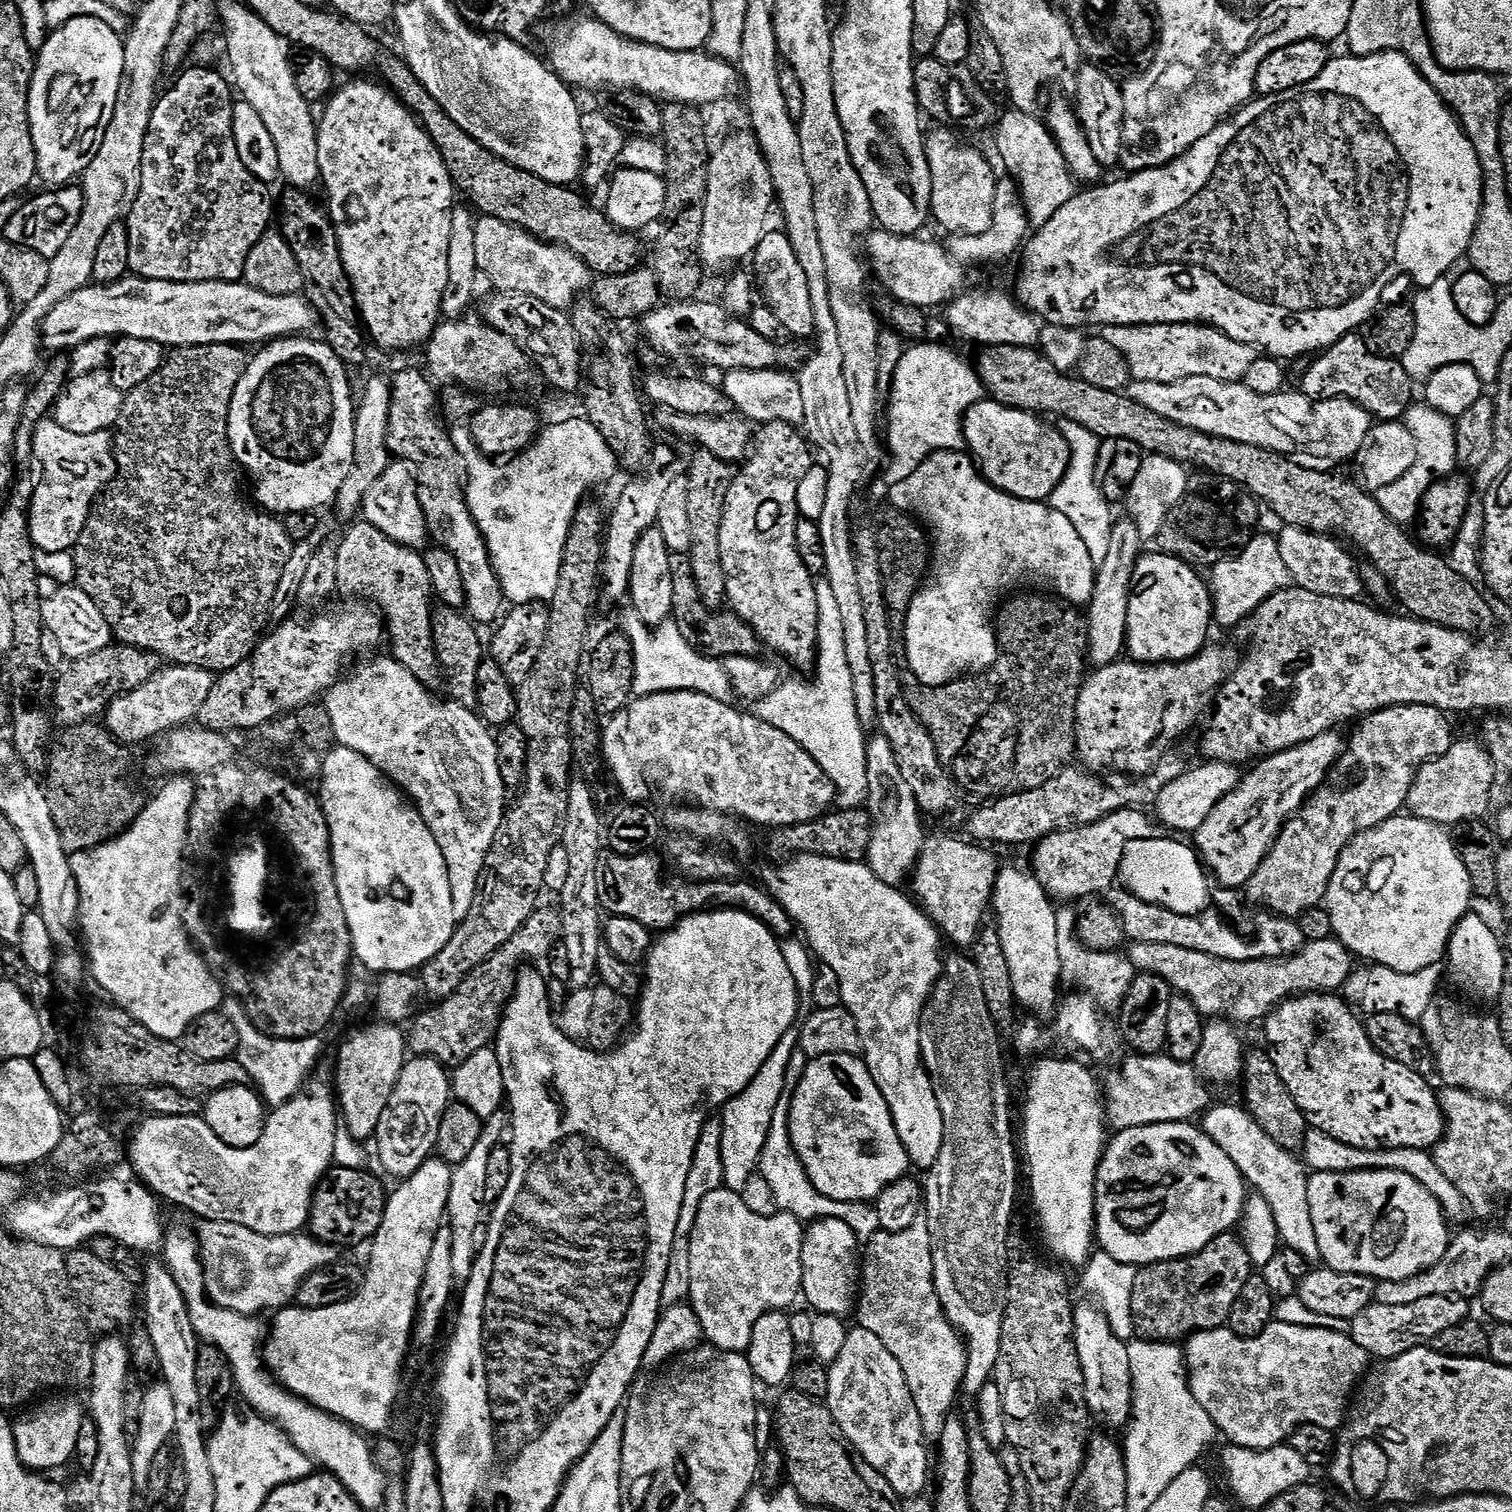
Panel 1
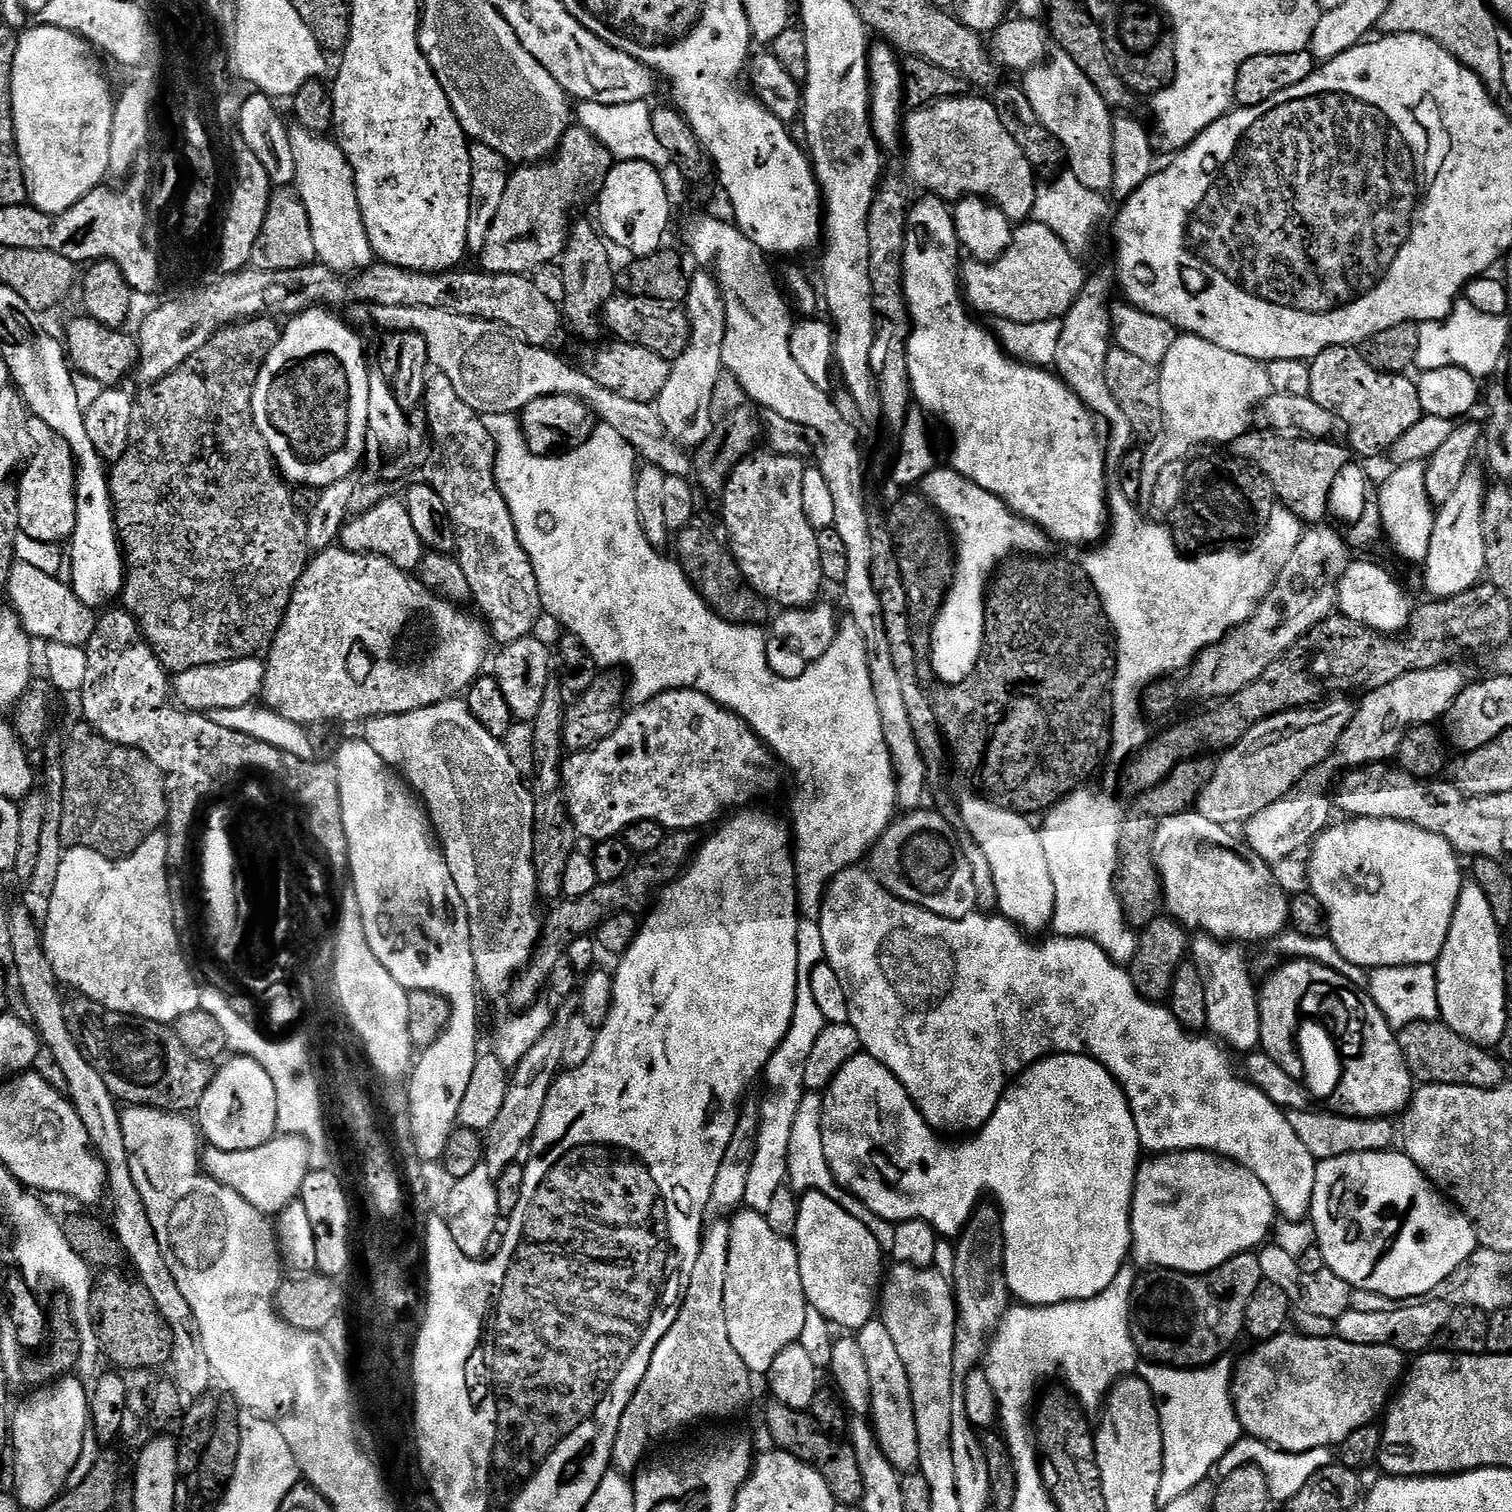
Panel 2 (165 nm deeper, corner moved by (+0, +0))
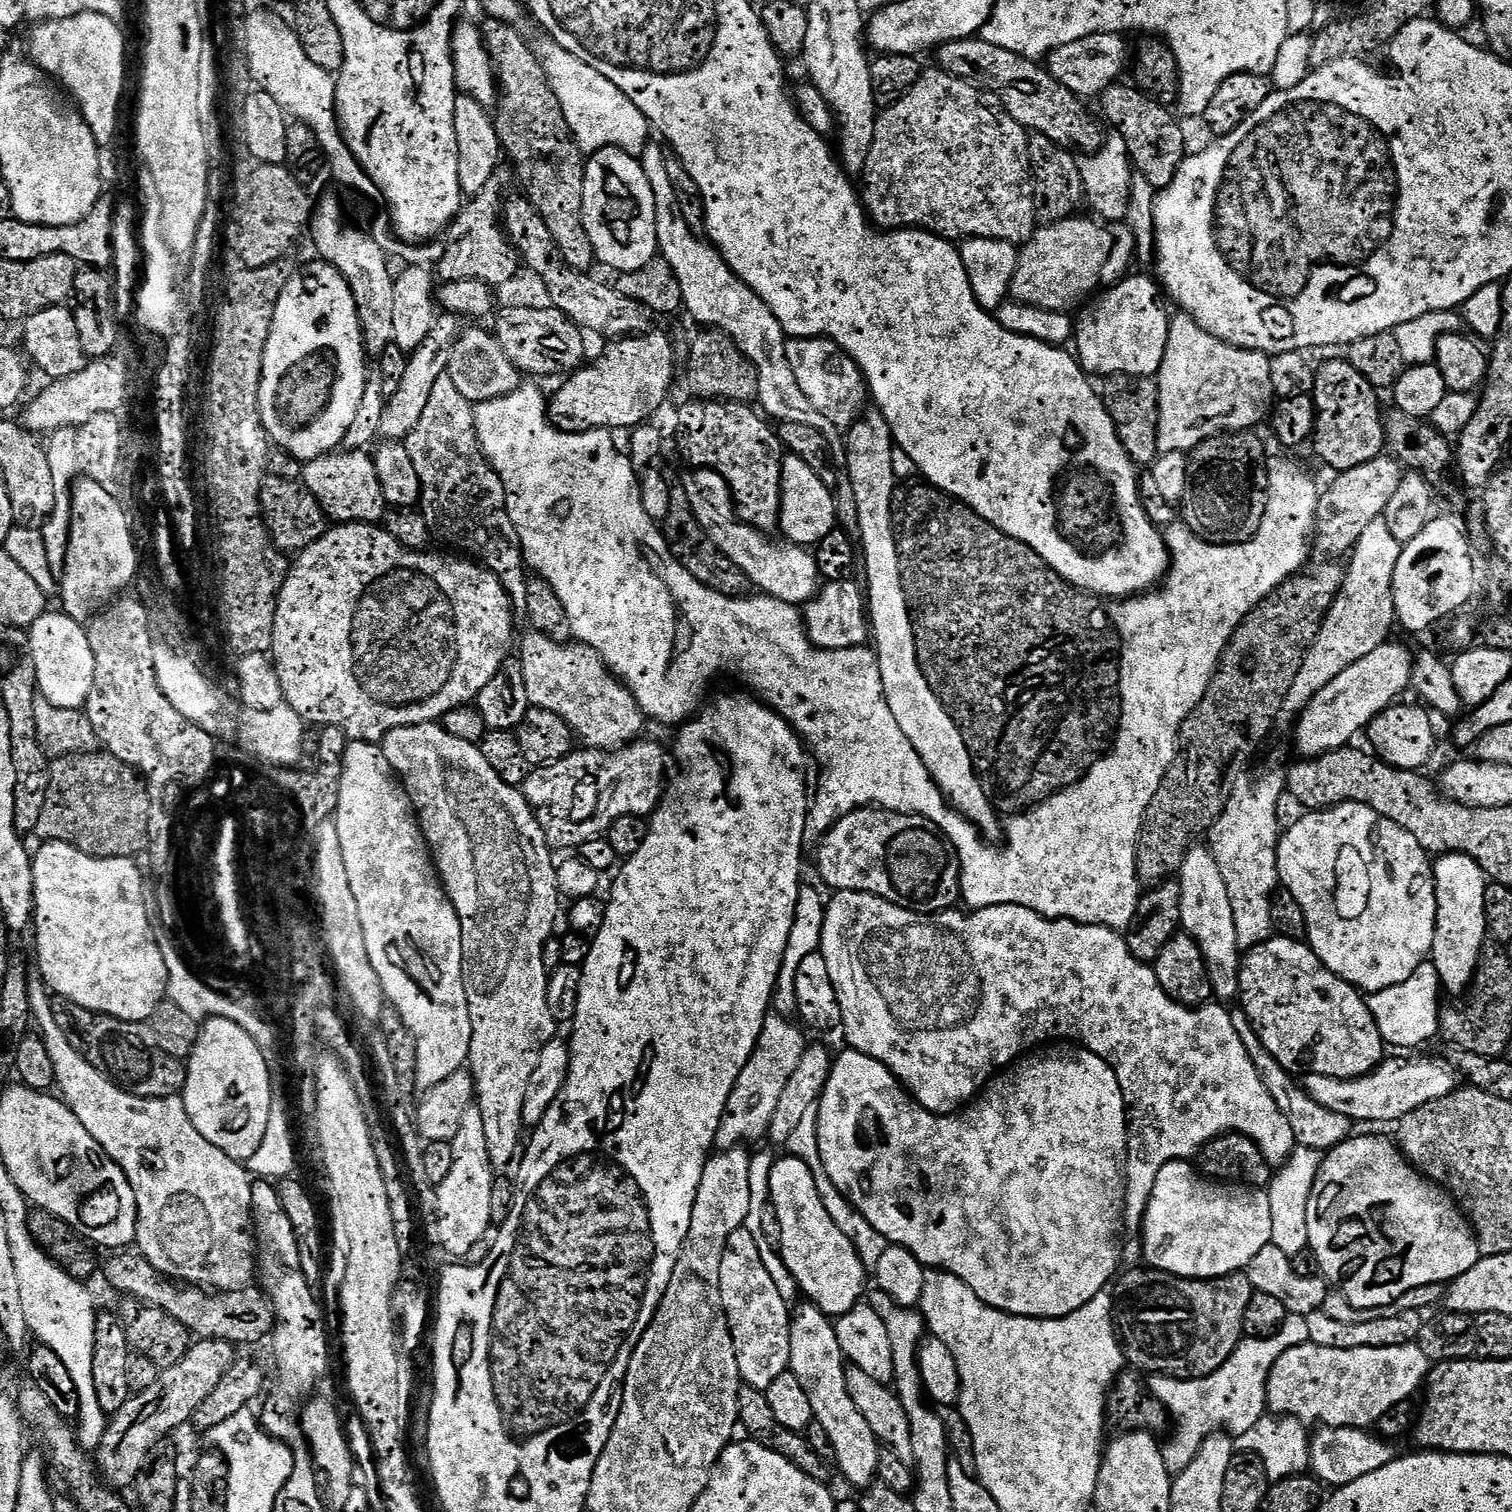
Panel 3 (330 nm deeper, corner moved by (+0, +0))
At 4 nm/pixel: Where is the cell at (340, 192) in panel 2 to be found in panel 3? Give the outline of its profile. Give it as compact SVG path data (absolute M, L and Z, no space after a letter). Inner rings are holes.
M328 192L315 205L310 221L310 236L320 251L319 259L334 265L346 278L360 311L360 325L364 331L364 351L369 357L380 358L394 338L394 272L388 269L389 257L371 234L351 228L344 217L344 204Z

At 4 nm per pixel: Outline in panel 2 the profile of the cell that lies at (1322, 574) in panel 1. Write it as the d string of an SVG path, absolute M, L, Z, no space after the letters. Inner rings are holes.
M1353 559L1336 585L1339 611L1354 622L1376 632L1400 634L1407 629L1412 616L1413 601L1408 601L1404 588L1384 568L1368 560Z

